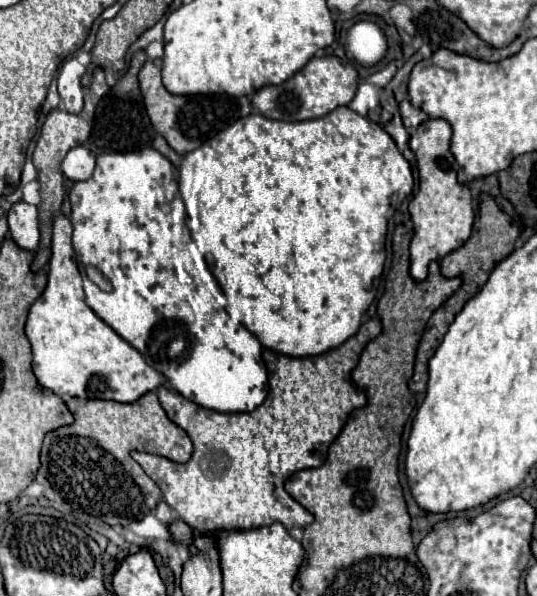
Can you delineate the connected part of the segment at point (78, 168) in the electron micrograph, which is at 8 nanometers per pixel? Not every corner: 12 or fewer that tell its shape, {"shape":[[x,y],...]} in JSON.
{"shape":[[85,147],[65,155],[61,169],[71,181],[85,181],[95,155]]}

